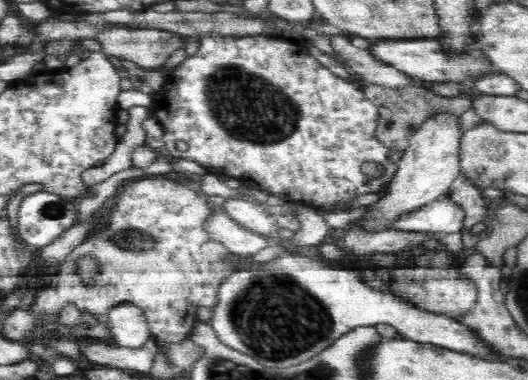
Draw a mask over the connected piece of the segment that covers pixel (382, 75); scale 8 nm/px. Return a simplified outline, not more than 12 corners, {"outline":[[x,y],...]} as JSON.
{"outline":[[344,35],[330,46],[367,83],[399,89],[414,83],[404,71],[360,49]]}

